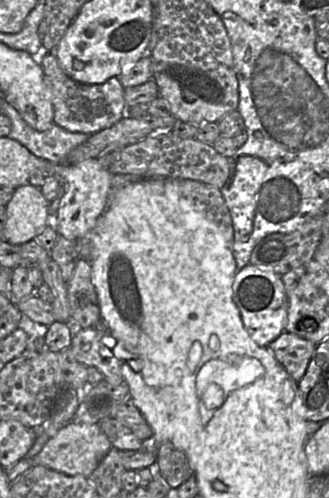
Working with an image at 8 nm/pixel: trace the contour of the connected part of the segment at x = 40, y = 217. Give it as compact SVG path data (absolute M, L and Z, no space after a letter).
M30 183L14 190L6 210L4 239L13 245L36 239L48 225L49 202L40 188Z

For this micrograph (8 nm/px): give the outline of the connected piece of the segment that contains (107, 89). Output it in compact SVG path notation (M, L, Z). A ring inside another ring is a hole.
M48 52L40 61L44 81L52 94L54 124L69 132L92 135L120 121L126 113L124 90L119 77L111 77L102 84L83 84L69 77L61 68L55 53Z

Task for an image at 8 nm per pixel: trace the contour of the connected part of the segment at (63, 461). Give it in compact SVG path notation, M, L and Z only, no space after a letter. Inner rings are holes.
M71 421L49 438L32 461L33 466L42 465L69 476L89 477L111 448L110 441L96 421Z

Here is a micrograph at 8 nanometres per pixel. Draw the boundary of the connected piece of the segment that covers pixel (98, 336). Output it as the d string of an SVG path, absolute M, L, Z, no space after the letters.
M76 328L70 348L81 364L97 368L110 384L125 383L122 364L128 359L128 350L118 343L111 332Z

